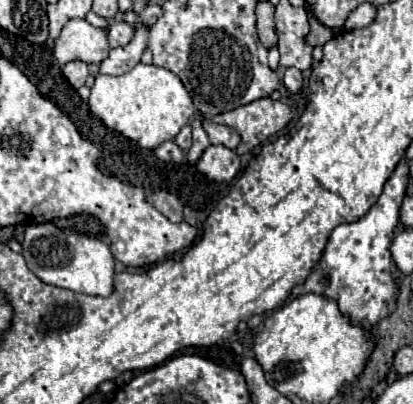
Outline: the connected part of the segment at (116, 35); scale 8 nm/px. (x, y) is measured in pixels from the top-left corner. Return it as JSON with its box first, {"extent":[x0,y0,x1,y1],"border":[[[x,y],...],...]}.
{"extent":[108,22,134,48],"border":[[[116,22],[110,26],[110,32],[108,32],[108,40],[110,40],[110,48],[116,48],[116,46],[126,46],[130,40],[134,38],[134,28],[126,22]]]}

